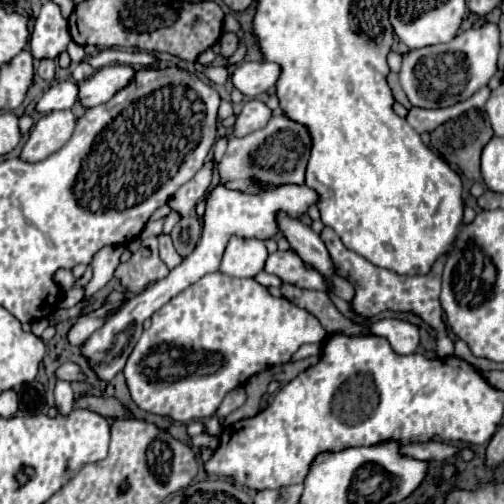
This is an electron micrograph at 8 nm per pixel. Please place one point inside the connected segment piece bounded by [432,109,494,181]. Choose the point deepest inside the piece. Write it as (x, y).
(461, 141)

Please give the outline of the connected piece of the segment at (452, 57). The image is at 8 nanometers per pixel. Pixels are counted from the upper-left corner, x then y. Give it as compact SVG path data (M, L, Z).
M486 23L482 27L472 27L456 35L450 43L410 51L402 59L400 85L414 107L438 109L456 105L472 97L480 87L488 85L490 77L496 73L498 51L500 51L498 25Z

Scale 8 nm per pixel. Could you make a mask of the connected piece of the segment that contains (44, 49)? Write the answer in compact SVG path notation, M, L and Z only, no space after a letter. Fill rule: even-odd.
M52 1L44 3L30 35L32 55L36 59L56 59L70 41L68 21L62 17L60 7Z

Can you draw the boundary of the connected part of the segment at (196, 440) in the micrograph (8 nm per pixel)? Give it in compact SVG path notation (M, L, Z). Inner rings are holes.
M206 433L190 437L190 442L193 447L210 447L210 449L218 447L218 439L212 435L206 435Z

